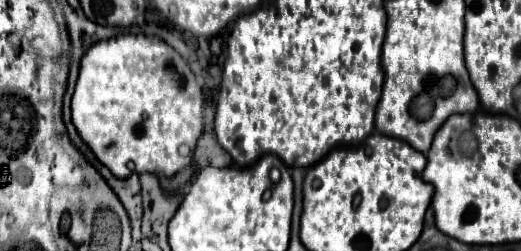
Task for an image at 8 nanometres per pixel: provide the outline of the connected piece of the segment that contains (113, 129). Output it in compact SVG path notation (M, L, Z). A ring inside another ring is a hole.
M118 35L118 37L112 37L112 39L92 45L88 49L88 53L84 53L84 57L80 61L80 75L76 81L74 95L72 95L72 123L78 131L78 135L82 137L82 141L92 149L96 159L102 165L106 165L112 173L116 173L116 177L130 177L130 173L138 173L138 175L140 173L164 173L164 175L172 177L174 173L178 173L192 161L196 141L202 133L202 107L204 107L204 97L202 97L202 89L198 87L198 83L194 79L194 73L170 45L166 45L160 37L152 37L152 35ZM128 163L134 165L132 171L130 171Z

